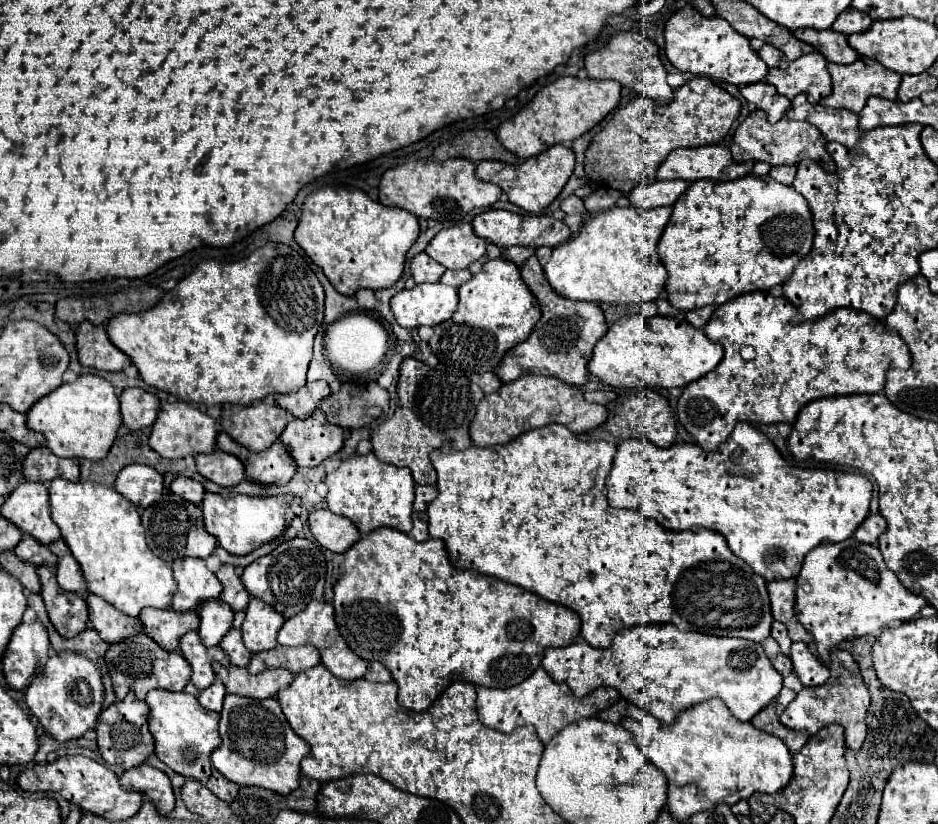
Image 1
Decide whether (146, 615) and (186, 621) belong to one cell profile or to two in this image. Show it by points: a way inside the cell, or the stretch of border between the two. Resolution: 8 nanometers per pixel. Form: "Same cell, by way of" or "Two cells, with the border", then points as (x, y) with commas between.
Same cell, by way of (166, 616)

